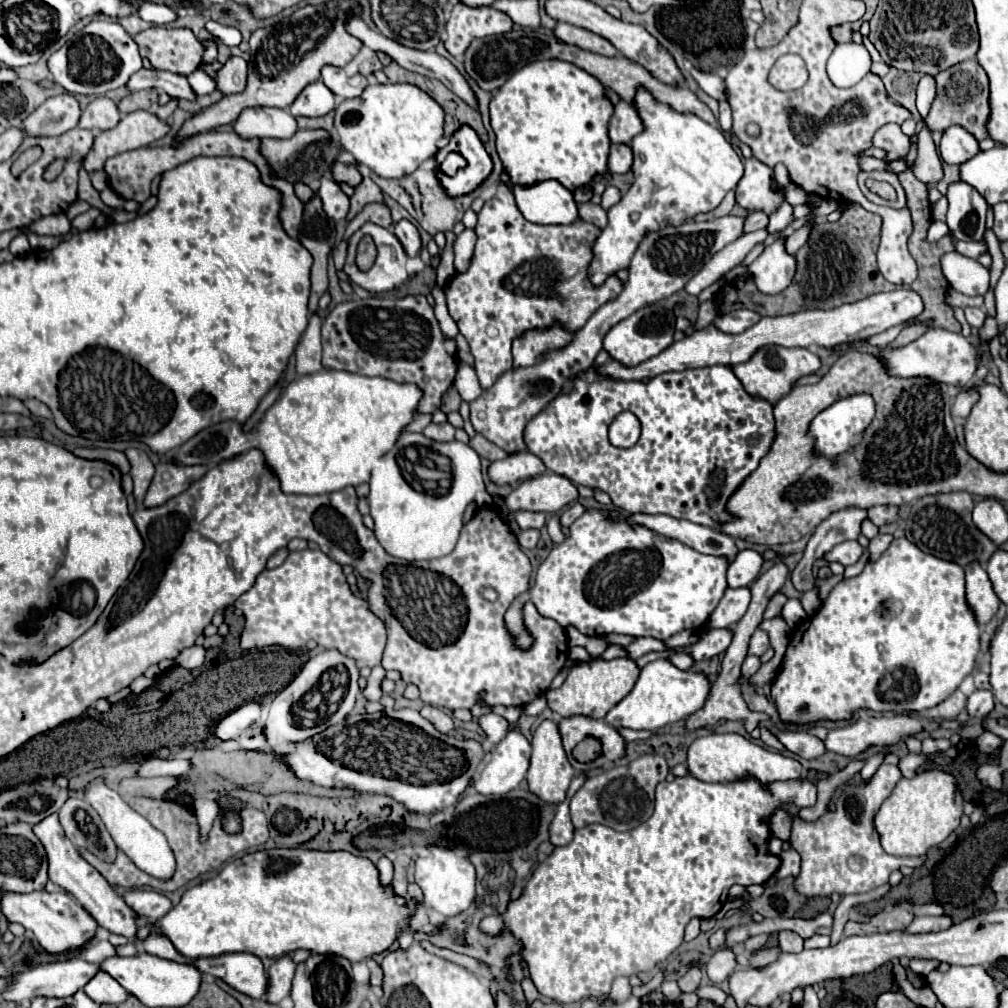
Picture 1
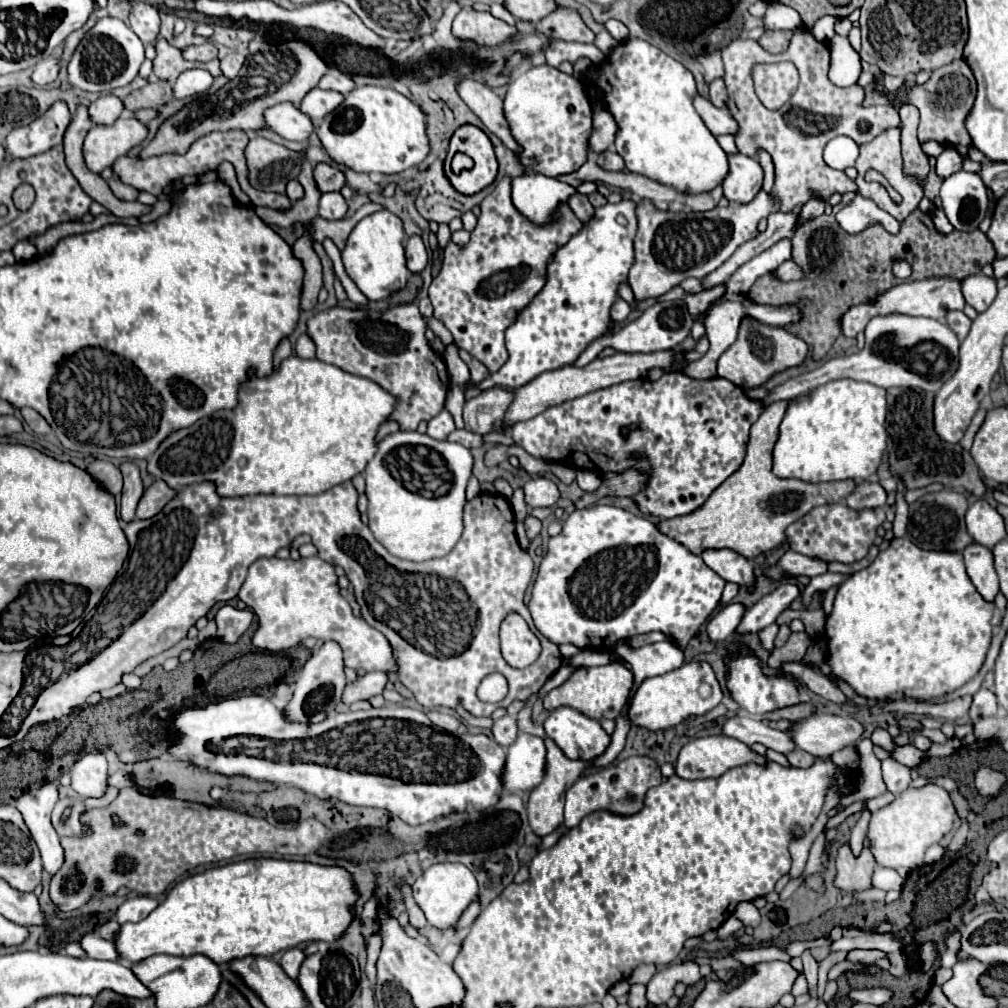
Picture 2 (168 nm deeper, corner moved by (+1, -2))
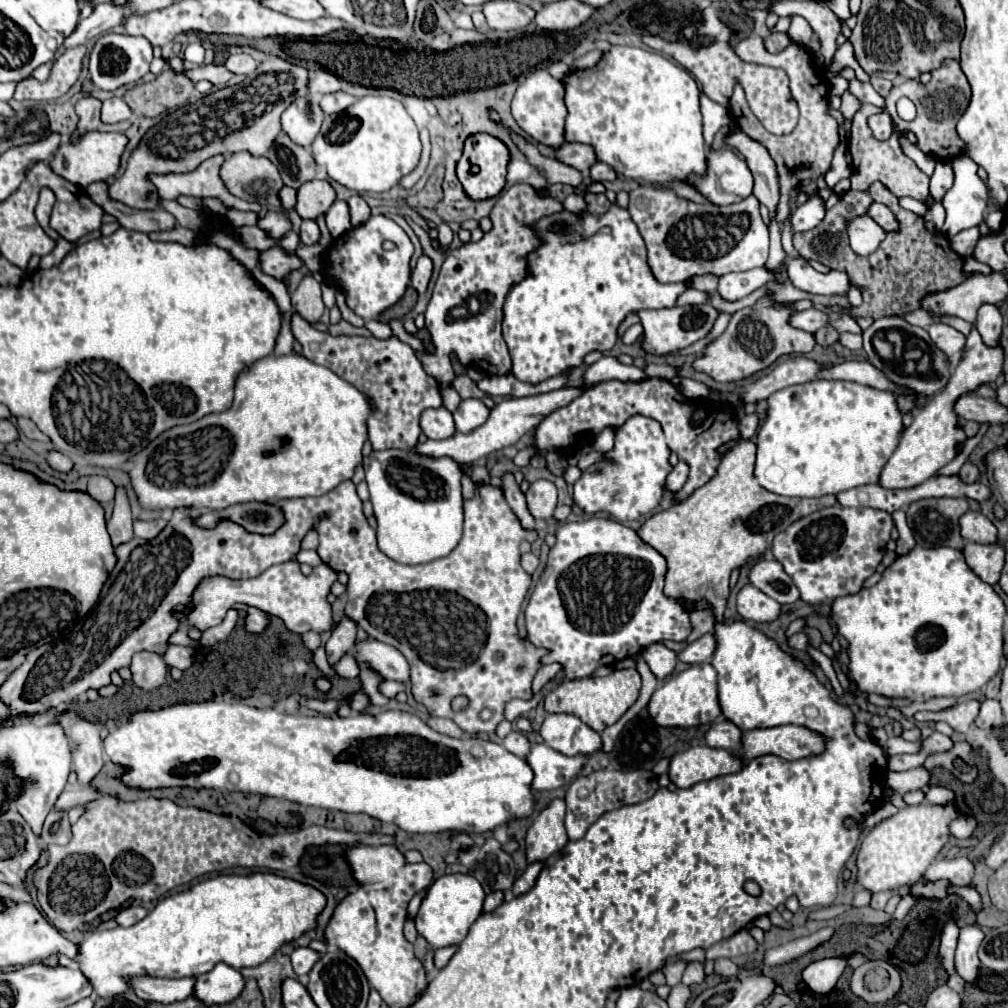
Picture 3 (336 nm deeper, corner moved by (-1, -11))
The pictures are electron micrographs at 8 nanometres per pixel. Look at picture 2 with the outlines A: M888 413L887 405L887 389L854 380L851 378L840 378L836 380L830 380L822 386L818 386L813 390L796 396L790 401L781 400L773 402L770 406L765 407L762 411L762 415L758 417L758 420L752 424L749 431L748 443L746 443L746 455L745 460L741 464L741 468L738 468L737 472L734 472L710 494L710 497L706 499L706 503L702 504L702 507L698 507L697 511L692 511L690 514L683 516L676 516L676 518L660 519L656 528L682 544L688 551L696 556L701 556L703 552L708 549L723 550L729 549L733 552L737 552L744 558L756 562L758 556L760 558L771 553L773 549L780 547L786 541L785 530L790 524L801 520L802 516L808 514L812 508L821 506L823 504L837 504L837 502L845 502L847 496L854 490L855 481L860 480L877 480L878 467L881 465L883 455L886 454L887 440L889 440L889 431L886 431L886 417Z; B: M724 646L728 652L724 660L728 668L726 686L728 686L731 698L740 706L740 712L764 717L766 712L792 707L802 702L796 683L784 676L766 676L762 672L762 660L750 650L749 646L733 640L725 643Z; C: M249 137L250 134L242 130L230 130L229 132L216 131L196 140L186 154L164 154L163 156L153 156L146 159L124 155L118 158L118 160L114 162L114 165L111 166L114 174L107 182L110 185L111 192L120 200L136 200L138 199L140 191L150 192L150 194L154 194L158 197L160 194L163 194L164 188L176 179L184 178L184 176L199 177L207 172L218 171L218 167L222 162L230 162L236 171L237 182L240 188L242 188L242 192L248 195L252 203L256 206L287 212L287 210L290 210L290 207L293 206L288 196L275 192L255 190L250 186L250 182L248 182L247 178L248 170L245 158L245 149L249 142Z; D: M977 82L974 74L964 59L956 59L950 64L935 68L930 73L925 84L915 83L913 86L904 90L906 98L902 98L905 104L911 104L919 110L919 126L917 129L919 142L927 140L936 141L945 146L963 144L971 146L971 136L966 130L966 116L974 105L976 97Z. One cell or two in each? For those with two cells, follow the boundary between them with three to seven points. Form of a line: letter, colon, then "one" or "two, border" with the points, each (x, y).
A: two, border (788, 401), (771, 450), (771, 470), (778, 477), (809, 482), (854, 481)
B: one
C: two, border (114, 174), (123, 184), (133, 186), (139, 191)
D: one

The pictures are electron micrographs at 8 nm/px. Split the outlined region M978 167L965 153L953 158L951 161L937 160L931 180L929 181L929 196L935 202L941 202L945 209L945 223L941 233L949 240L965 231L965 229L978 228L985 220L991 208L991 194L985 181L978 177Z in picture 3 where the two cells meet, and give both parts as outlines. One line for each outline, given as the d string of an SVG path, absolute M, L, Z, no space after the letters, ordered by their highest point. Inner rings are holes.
M965 153L953 158L950 162L955 178L951 189L946 191L941 201L945 209L945 223L942 226L941 233L952 240L952 237L960 231L978 228L985 221L988 210L991 208L991 194L986 182L978 177L979 165L976 165Z
M937 160L931 180L929 181L929 196L933 197L935 202L941 202L946 191L951 189L954 178L951 162Z

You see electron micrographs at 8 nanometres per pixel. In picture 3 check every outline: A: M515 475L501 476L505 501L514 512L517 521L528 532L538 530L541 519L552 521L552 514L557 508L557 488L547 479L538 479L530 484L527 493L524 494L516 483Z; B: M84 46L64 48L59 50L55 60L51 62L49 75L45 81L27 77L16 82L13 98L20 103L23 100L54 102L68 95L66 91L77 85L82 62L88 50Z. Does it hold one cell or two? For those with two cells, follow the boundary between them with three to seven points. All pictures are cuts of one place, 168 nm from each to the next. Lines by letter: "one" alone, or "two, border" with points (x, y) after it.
A: two, border (525, 494), (524, 498), (529, 513), (539, 521)
B: one

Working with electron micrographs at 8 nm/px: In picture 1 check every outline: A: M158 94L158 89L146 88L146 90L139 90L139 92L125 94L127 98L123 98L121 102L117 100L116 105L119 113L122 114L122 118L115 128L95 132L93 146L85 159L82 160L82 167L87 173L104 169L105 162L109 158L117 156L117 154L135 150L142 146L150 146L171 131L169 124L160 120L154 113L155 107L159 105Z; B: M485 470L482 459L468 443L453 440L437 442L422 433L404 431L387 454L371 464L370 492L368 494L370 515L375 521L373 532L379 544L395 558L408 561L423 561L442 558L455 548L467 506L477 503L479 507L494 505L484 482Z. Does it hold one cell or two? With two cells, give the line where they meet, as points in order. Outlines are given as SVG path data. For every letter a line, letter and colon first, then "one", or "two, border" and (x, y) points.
A: two, border (153, 111), (135, 109), (122, 115)
B: one

